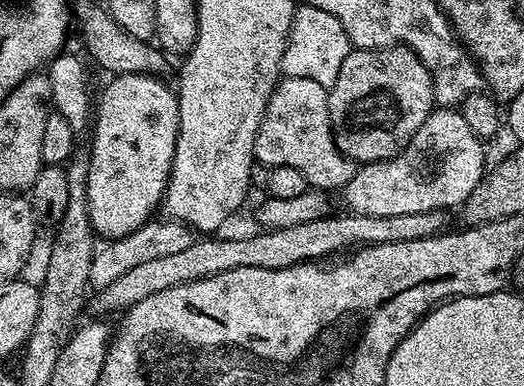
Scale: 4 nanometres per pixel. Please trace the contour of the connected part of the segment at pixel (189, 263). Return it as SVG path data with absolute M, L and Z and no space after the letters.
M429 211L428 213L399 213L396 217L376 217L375 215L355 215L331 213L316 221L304 225L291 225L279 231L259 230L259 235L250 235L247 239L214 239L218 237L198 237L184 253L171 253L168 257L156 257L156 261L144 261L136 269L128 269L124 277L112 281L104 290L93 296L94 307L99 316L106 317L109 311L121 312L132 304L144 301L160 289L170 289L181 283L191 283L197 279L224 273L228 269L280 269L297 263L312 263L332 257L336 251L355 245L372 243L391 243L392 241L416 241L433 235L443 234L447 230L446 211Z

